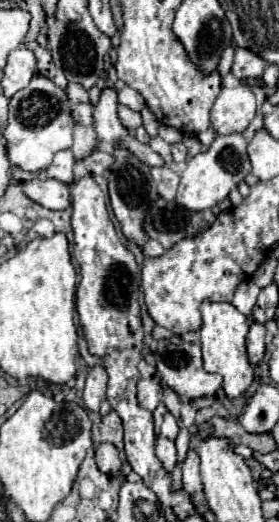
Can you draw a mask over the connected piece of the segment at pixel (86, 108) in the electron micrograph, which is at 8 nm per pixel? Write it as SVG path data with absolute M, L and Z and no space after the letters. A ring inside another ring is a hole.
M76 103L72 107L72 117L82 125L92 125L92 105L90 103Z

